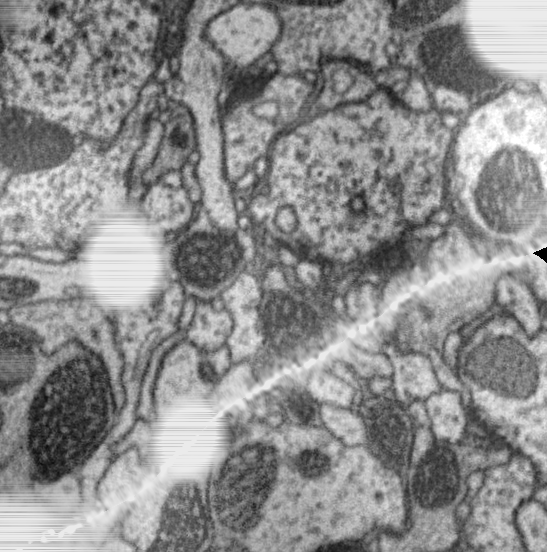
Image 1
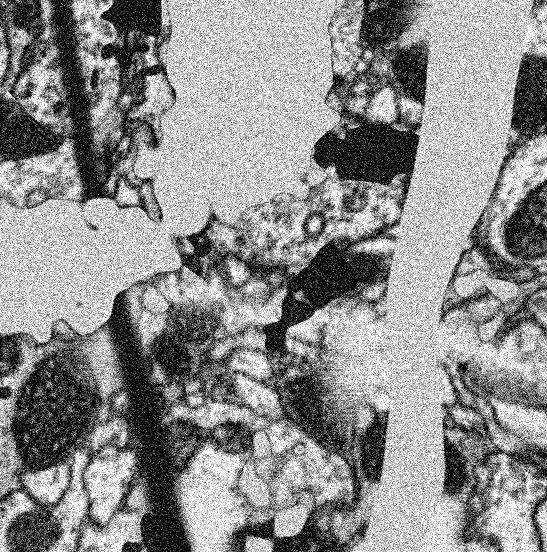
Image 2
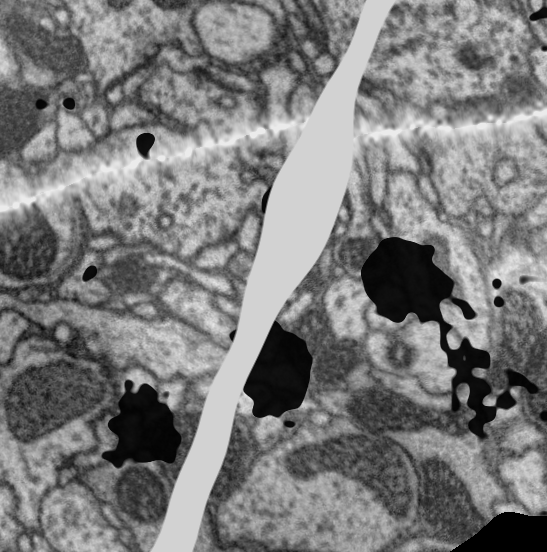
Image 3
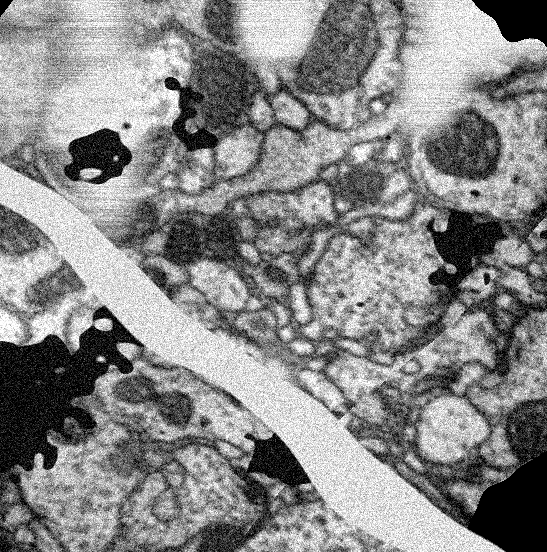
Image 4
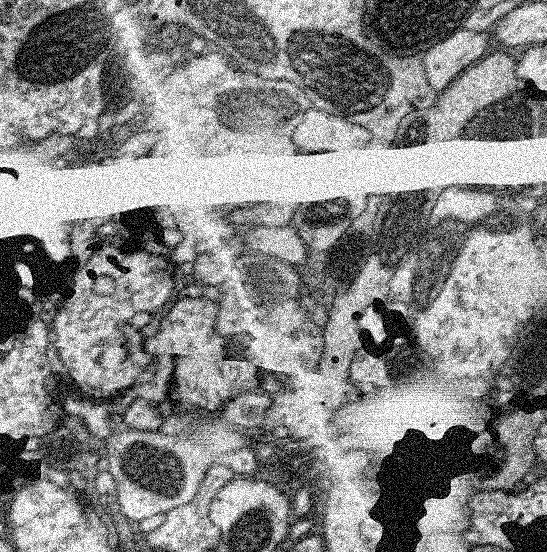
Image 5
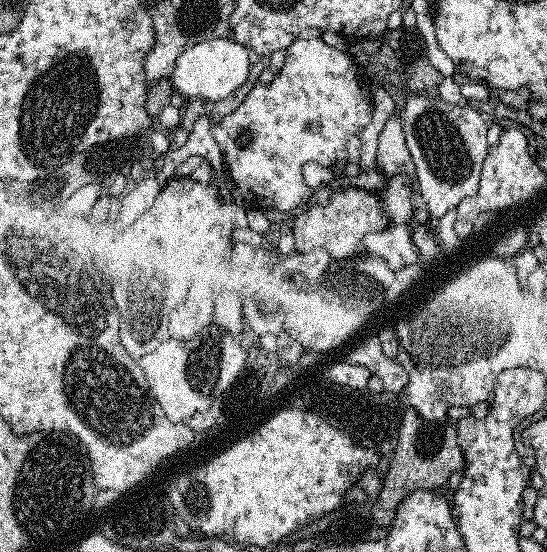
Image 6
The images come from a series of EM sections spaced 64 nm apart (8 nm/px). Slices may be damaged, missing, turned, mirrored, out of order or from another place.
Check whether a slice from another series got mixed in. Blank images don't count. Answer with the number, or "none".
none

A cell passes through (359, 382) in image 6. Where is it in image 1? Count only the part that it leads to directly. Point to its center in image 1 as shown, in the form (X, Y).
(325, 388)

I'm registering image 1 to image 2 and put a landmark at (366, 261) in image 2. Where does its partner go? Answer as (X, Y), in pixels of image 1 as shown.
(408, 246)

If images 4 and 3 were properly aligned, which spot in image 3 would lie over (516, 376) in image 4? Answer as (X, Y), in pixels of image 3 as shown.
(153, 31)

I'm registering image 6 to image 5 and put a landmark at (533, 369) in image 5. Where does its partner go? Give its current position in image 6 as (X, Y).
(352, 529)

